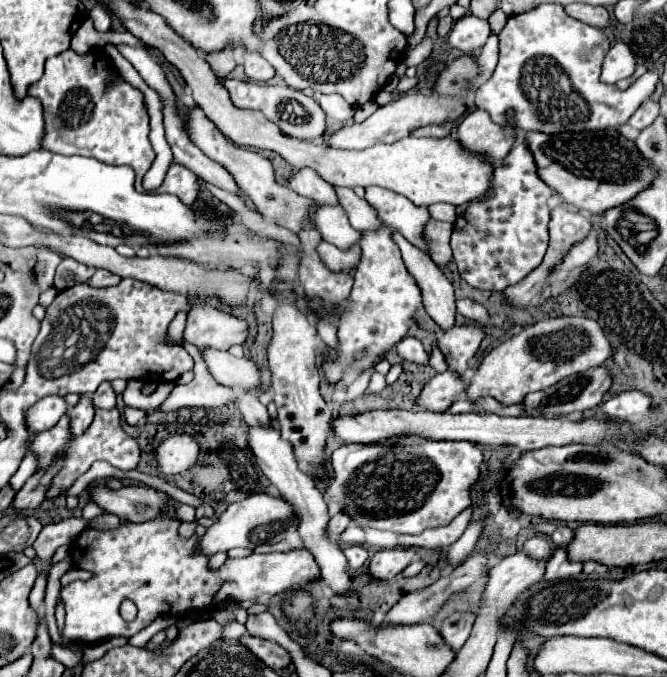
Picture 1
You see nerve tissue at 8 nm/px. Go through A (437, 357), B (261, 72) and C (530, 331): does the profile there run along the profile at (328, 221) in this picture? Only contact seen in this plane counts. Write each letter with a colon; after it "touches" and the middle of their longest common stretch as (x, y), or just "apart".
A: apart
B: apart
C: apart

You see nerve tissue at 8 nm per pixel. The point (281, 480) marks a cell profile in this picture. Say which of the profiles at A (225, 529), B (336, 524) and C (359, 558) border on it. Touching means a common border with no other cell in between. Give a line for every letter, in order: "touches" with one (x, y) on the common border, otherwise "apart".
A: touches (292, 506)
B: touches (326, 532)
C: touches (346, 560)

